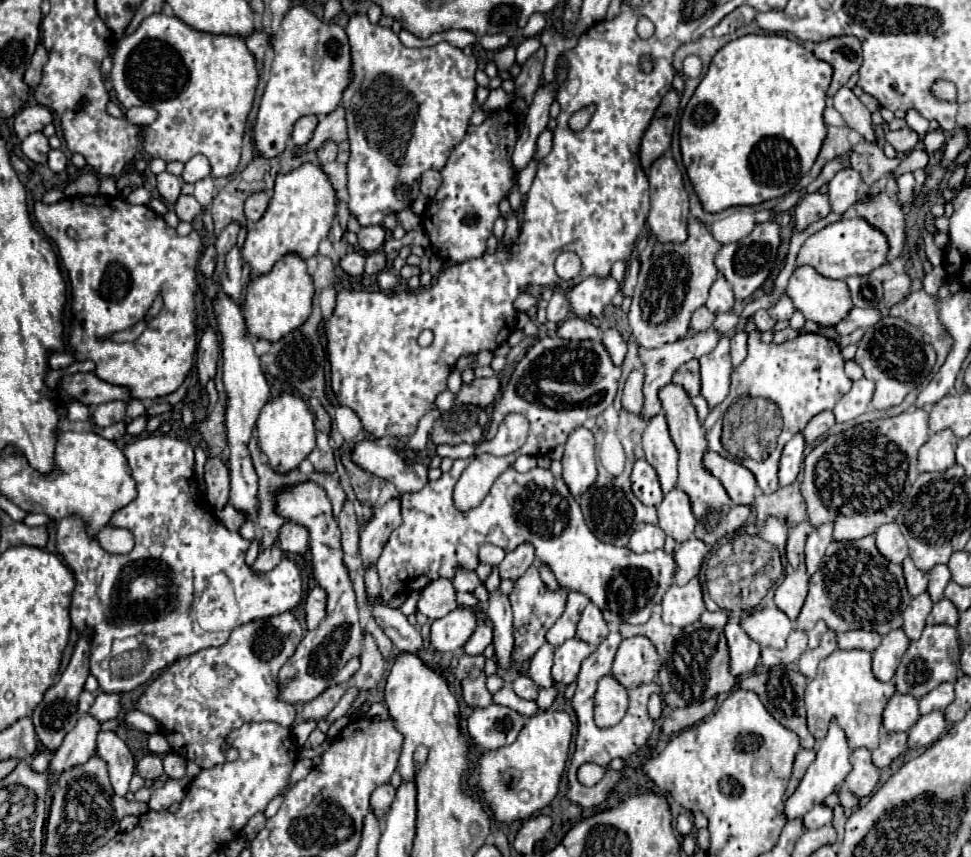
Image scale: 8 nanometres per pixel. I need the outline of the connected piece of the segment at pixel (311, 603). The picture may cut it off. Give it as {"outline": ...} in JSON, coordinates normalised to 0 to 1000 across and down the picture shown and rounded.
{"outline":[[[329,683],[318,690],[318,694],[314,699],[316,734],[326,732],[326,727],[331,727],[335,722],[335,701],[337,701],[337,692]]]}

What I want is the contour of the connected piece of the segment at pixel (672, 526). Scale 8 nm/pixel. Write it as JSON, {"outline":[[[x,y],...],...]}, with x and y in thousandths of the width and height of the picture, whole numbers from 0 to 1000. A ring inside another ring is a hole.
{"outline":[[[693,571],[689,573],[681,589],[677,592],[679,599],[679,615],[693,627],[697,634],[708,631],[716,617],[716,601],[712,596],[712,582],[705,573]]]}

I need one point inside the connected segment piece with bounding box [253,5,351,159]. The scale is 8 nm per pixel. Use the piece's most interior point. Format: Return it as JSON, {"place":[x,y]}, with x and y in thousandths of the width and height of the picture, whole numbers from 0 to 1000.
{"place":[321,76]}

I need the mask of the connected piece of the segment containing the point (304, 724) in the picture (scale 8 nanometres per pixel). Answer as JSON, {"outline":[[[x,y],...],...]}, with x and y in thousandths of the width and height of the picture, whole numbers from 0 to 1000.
{"outline":[[[306,841],[304,851],[302,851],[302,860],[304,860],[304,865],[308,867],[308,872],[312,872],[314,862],[318,860],[318,855],[320,855],[324,848],[326,848],[324,841]]]}

